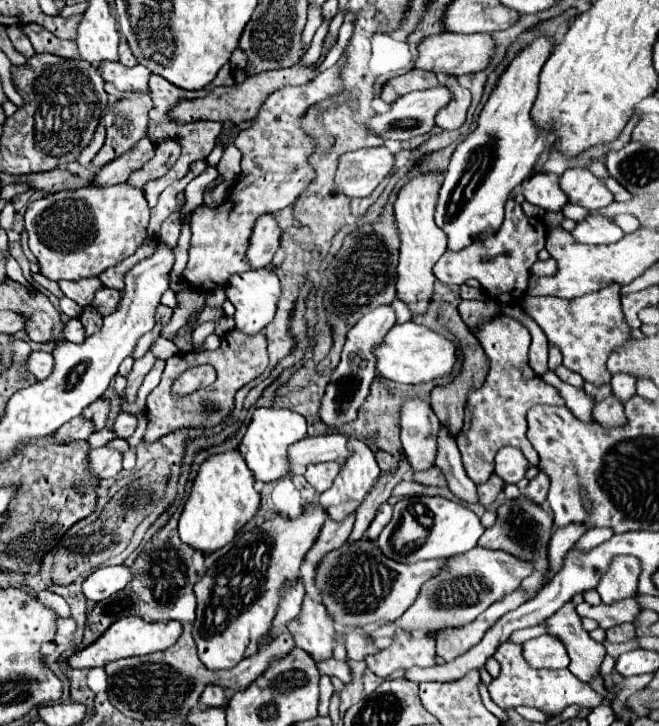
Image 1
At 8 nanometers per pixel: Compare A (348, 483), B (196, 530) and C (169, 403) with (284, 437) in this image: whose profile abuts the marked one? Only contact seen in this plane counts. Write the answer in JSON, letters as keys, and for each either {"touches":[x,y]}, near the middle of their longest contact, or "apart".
{"A":"apart","B":{"touches":[247,466]},"C":"apart"}

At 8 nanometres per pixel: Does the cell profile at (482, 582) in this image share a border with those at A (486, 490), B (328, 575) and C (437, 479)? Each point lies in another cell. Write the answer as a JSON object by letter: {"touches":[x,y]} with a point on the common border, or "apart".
{"A":"apart","B":{"touches":[418,591]},"C":"apart"}

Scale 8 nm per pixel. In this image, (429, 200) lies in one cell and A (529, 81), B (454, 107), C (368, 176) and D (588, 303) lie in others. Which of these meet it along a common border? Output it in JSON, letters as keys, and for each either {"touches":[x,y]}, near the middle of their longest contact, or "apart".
{"A":{"touches":[436,211]},"B":"apart","C":"apart","D":"apart"}

